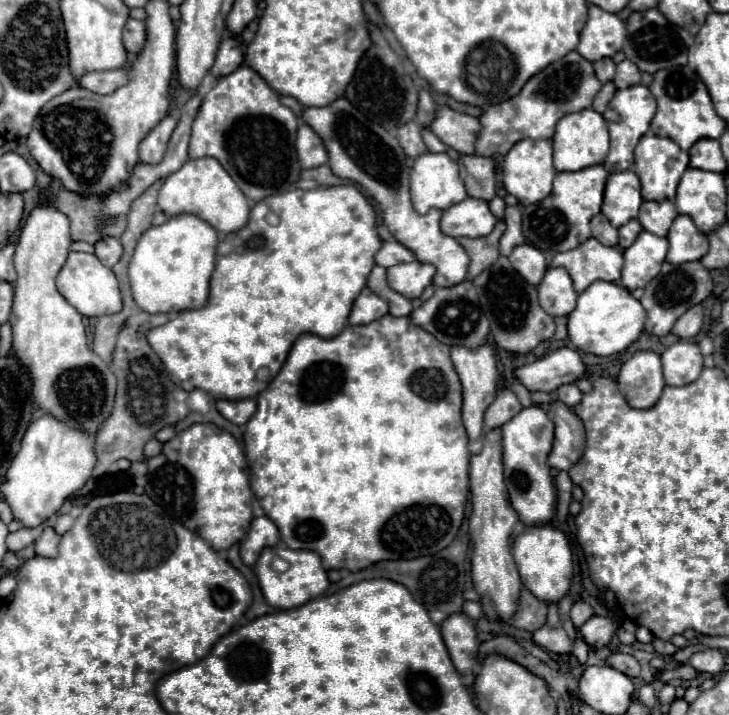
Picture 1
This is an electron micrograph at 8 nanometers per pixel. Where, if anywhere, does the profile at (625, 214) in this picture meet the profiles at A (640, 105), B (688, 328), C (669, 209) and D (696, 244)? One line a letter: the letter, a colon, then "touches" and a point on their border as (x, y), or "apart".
A: touches (620, 171)
B: apart
C: touches (639, 209)
D: apart

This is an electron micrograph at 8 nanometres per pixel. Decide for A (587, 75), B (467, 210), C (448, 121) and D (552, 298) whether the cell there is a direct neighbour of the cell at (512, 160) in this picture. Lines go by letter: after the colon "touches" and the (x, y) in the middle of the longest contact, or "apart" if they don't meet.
A: touches (524, 139)
B: apart
C: apart
D: apart

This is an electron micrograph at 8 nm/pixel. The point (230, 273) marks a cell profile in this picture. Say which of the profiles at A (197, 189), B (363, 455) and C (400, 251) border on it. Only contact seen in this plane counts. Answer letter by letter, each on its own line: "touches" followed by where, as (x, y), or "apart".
A: touches (244, 223)
B: touches (289, 350)
C: touches (376, 251)

